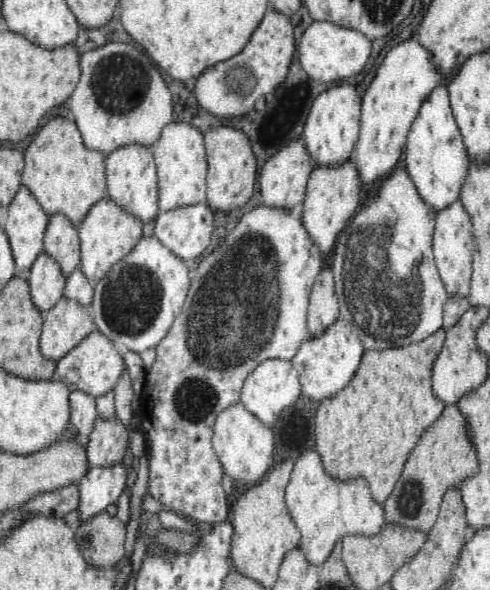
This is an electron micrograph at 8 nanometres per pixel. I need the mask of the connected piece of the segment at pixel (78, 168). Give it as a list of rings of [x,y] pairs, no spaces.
[[[65,117],[49,119],[49,122],[41,126],[28,142],[28,148],[23,151],[22,186],[29,188],[47,215],[63,214],[78,230],[92,206],[107,196],[106,155],[89,150],[84,145],[76,122],[69,121]]]

